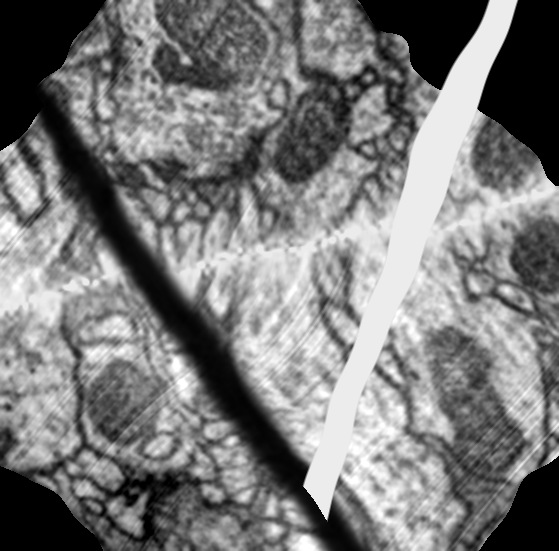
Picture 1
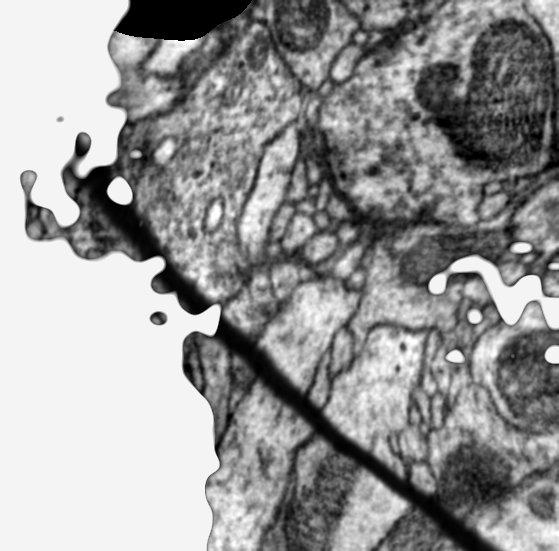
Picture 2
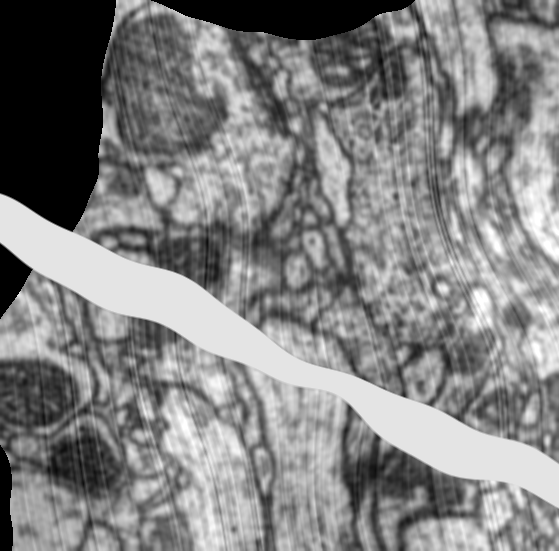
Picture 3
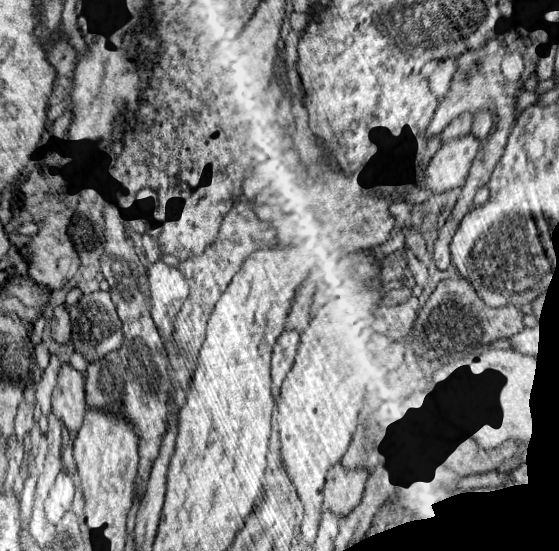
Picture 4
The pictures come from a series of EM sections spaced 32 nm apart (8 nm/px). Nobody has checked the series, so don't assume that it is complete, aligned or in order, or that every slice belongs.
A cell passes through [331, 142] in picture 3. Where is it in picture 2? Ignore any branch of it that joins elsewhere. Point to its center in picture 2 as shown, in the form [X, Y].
[278, 158]

